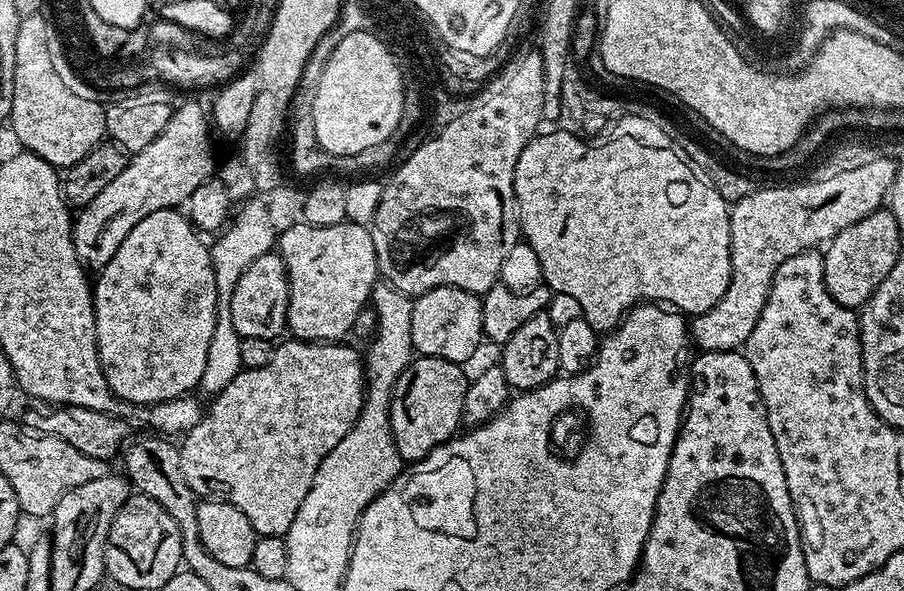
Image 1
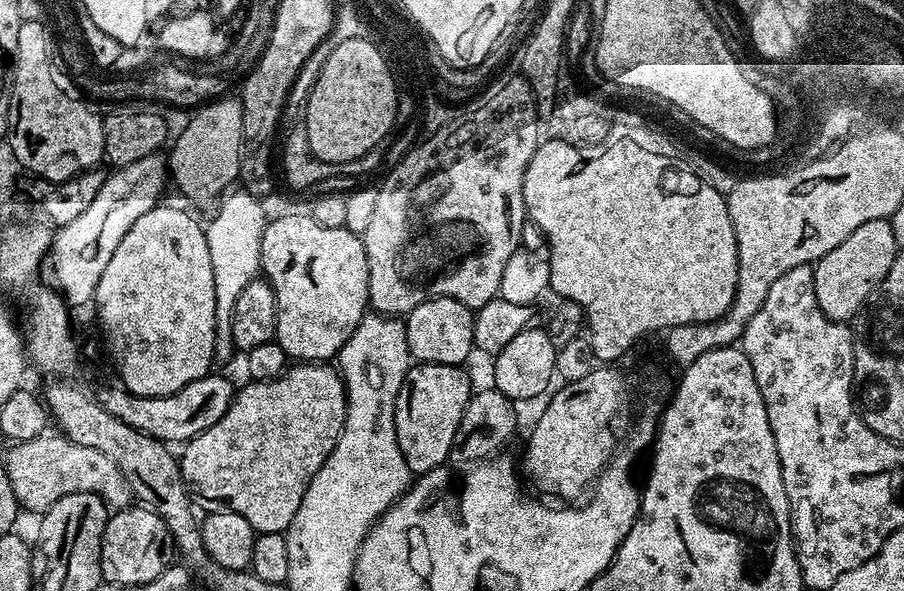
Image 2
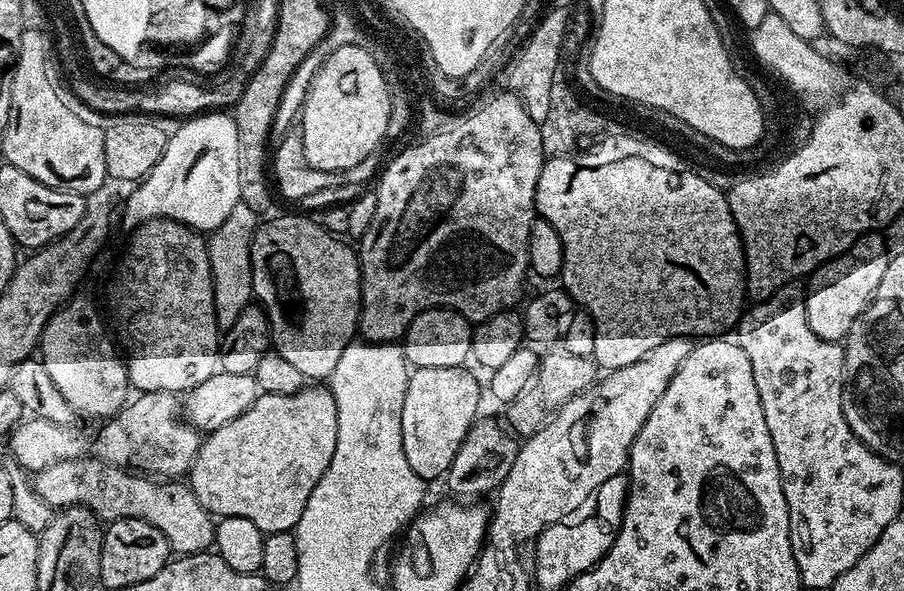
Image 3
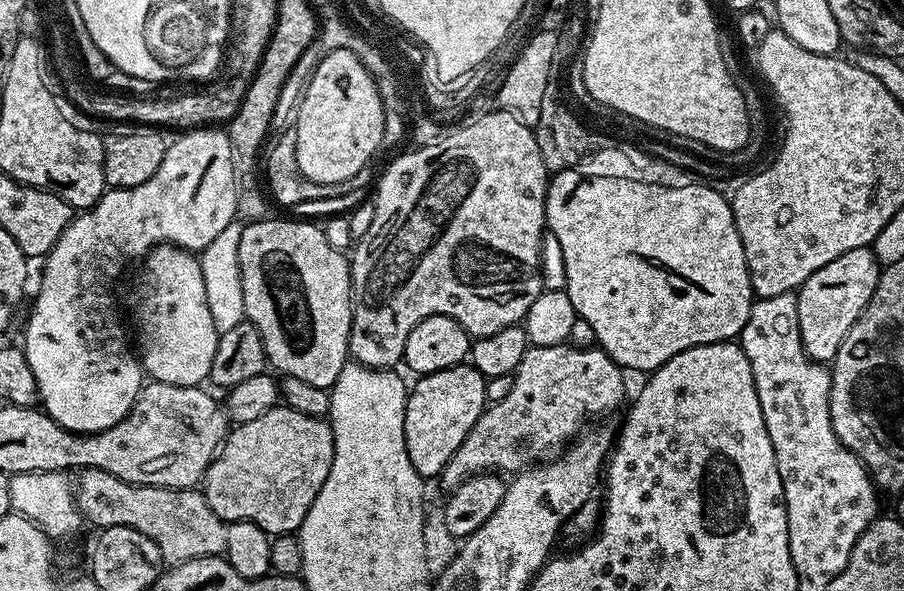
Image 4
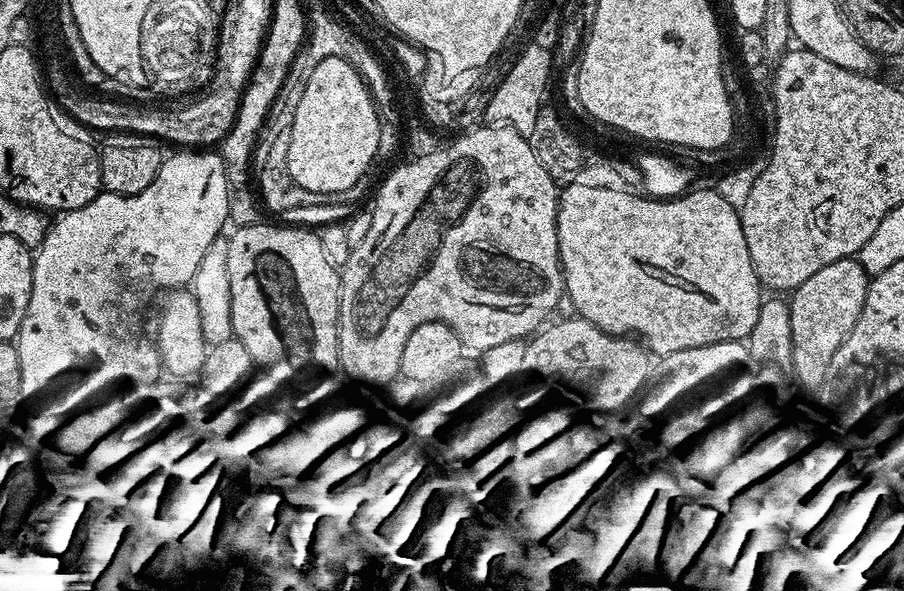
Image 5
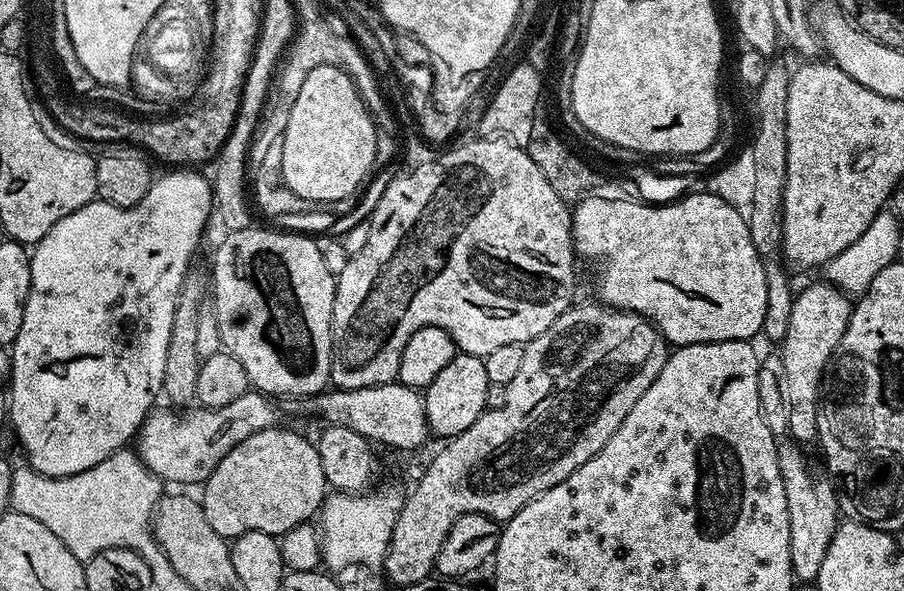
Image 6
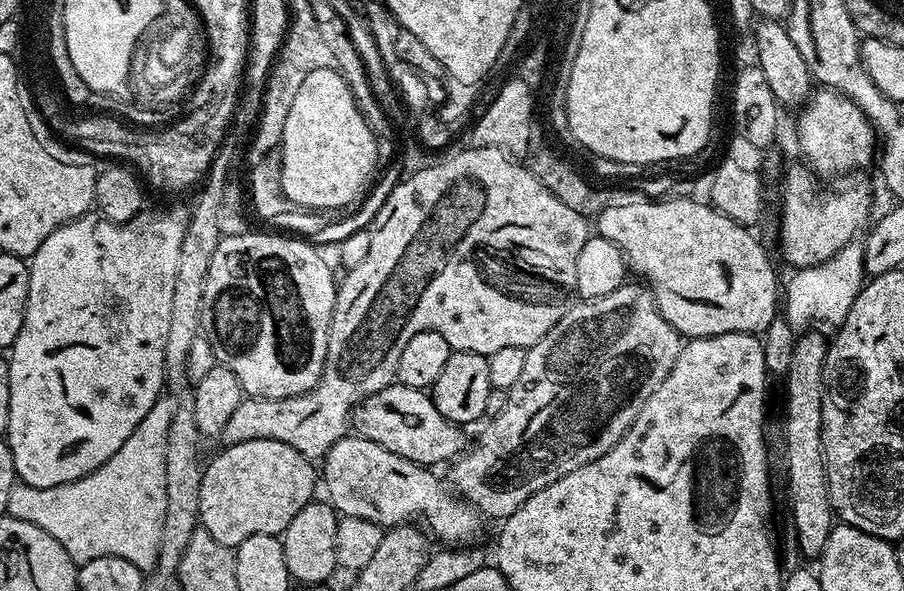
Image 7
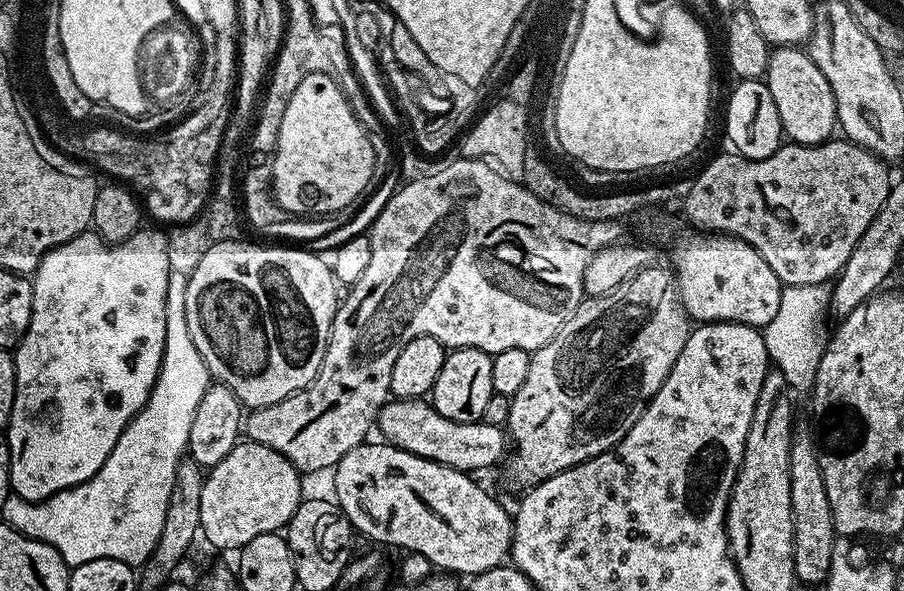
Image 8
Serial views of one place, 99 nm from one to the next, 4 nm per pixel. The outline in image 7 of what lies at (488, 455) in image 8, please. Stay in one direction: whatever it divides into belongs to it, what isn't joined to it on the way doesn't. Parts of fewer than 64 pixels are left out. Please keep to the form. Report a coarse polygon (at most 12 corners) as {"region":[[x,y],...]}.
{"region":[[399,382],[352,411],[355,435],[415,464],[466,448],[425,389]]}

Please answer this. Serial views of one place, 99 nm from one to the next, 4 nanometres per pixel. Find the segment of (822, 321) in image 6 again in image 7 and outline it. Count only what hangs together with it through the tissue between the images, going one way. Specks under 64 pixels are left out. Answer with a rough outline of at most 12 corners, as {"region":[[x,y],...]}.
{"region":[[820,330],[795,337],[784,468],[796,544],[820,557],[834,526],[822,450]]}

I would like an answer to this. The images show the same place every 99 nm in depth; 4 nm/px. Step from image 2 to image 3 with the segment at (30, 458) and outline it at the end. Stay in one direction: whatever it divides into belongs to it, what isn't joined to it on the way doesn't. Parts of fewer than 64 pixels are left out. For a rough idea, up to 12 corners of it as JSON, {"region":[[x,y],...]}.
{"region":[[94,456],[54,462],[32,488],[52,510],[88,508],[207,552],[214,517],[187,483]]}

